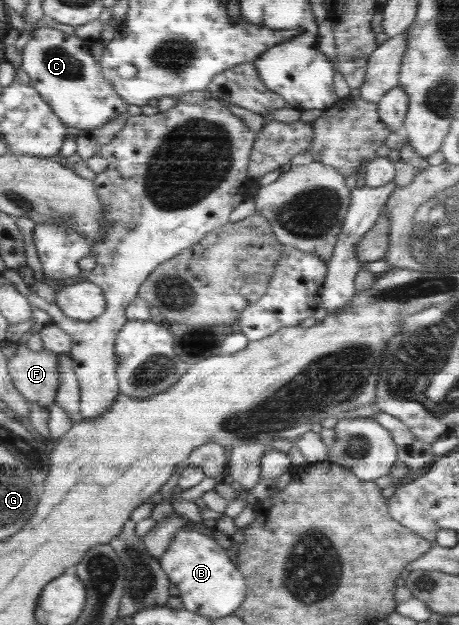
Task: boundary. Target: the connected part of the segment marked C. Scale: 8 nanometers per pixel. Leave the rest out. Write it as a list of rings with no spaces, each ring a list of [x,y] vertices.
[[[48,26],[36,27],[32,32],[33,36],[21,51],[22,70],[29,74],[38,92],[71,130],[78,133],[85,132],[86,129],[95,129],[95,127],[101,127],[103,123],[111,121],[115,115],[126,113],[129,102],[119,97],[113,85],[102,76],[102,67],[99,67],[99,63],[97,61],[93,63],[93,55],[89,49],[90,39],[68,35]]]

